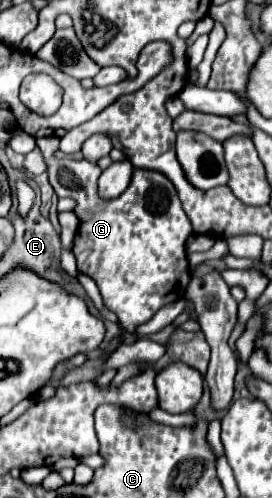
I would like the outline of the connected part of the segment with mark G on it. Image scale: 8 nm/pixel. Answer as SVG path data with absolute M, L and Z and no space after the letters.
M54 136L36 140L54 192L60 198L70 196L78 202L74 212L80 220L80 228L72 250L78 270L94 278L104 304L116 312L120 326L132 334L168 300L180 298L188 288L190 274L184 244L192 234L192 224L182 210L174 184L162 172L136 168L126 192L112 202L102 202L96 196L96 182L102 170L88 160L56 158L58 144L60 138Z

